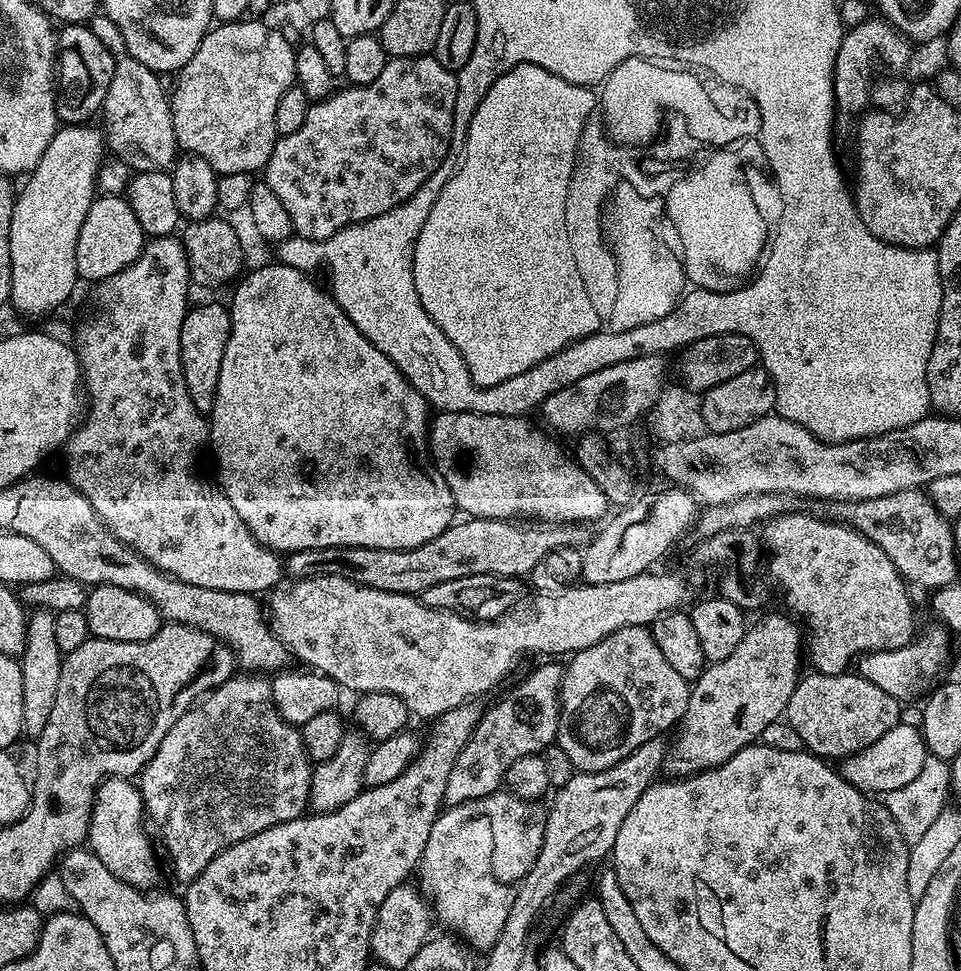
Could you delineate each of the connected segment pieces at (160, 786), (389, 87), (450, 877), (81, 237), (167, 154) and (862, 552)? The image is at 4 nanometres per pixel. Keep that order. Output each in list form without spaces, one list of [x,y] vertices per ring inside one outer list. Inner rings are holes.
[[[233,675],[231,680],[227,680],[225,684],[218,686],[213,692],[209,692],[207,696],[197,700],[186,714],[182,714],[182,718],[178,718],[178,722],[174,722],[174,726],[170,726],[170,730],[166,734],[166,738],[162,738],[154,758],[150,758],[150,762],[140,771],[138,777],[140,797],[144,799],[144,811],[147,819],[154,832],[154,827],[156,827],[156,832],[160,835],[165,850],[168,851],[168,860],[172,863],[177,878],[181,880],[181,885],[186,886],[195,876],[202,874],[202,870],[206,870],[206,866],[222,849],[230,847],[231,844],[237,844],[240,840],[250,838],[254,834],[262,834],[262,830],[266,830],[270,826],[290,822],[294,818],[305,815],[310,804],[308,795],[310,794],[313,767],[313,761],[308,759],[308,751],[304,749],[299,727],[286,723],[282,714],[278,714],[272,701],[272,686],[267,675]]]
[[[429,54],[427,56],[397,56],[389,59],[388,65],[384,67],[382,74],[378,74],[378,78],[374,78],[374,82],[344,86],[324,100],[309,103],[308,113],[302,126],[294,130],[294,134],[286,134],[277,139],[268,159],[268,167],[262,172],[263,179],[270,186],[270,190],[274,190],[282,206],[286,206],[286,214],[290,214],[293,233],[309,242],[323,242],[334,234],[338,234],[338,230],[342,230],[347,224],[361,224],[370,218],[378,218],[380,214],[386,214],[399,204],[406,203],[414,194],[414,190],[418,190],[418,186],[422,186],[422,182],[426,182],[426,178],[430,178],[430,174],[434,174],[434,170],[438,170],[438,166],[446,158],[452,141],[454,102],[457,98],[456,73],[446,70],[446,66],[442,66],[442,62],[438,62],[435,55]]]
[[[501,790],[477,800],[445,807],[436,817],[418,865],[418,884],[426,893],[431,911],[438,917],[439,923],[441,920],[446,927],[453,928],[448,930],[455,933],[469,949],[492,948],[494,942],[498,942],[498,934],[502,934],[502,926],[506,926],[506,918],[510,918],[510,906],[516,897],[516,890],[542,850],[546,812],[540,806],[531,800],[519,800],[511,792]]]
[[[97,195],[90,210],[86,214],[86,222],[82,222],[82,230],[78,230],[78,246],[76,247],[76,275],[81,281],[92,280],[99,282],[126,270],[138,258],[144,249],[146,237],[142,226],[138,226],[138,218],[134,214],[131,204],[124,196]]]
[[[123,61],[115,64],[114,78],[101,108],[105,145],[135,173],[167,171],[175,163],[179,147],[167,89],[164,90],[161,77],[142,63],[134,62],[132,68],[135,72],[124,72]]]
[[[785,511],[763,525],[764,540],[772,555],[768,572],[784,591],[785,606],[793,608],[788,610],[801,621],[808,620],[812,633],[806,636],[806,652],[812,655],[811,667],[822,674],[838,674],[849,671],[857,657],[865,652],[890,651],[911,643],[916,632],[916,616],[912,613],[914,601],[909,585],[881,548],[851,524],[821,516]]]

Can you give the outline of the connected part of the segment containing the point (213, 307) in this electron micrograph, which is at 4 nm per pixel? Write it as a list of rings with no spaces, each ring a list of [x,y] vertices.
[[[200,304],[189,307],[186,318],[182,322],[182,338],[180,339],[180,357],[182,358],[182,378],[186,382],[186,391],[190,394],[190,402],[201,414],[211,413],[214,398],[218,394],[218,374],[222,370],[222,354],[226,354],[226,342],[230,342],[232,329],[232,313],[220,304]]]

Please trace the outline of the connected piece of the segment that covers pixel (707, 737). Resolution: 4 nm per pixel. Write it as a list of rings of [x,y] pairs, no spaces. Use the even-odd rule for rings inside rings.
[[[768,616],[753,623],[738,642],[738,650],[722,662],[708,664],[691,685],[686,714],[664,755],[663,771],[669,772],[669,777],[694,776],[706,768],[717,768],[734,758],[738,750],[759,741],[760,735],[787,713],[790,694],[796,689],[800,652],[802,656],[801,625],[788,616]]]

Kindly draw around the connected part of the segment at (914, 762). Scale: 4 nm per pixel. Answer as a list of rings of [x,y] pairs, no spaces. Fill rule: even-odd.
[[[898,723],[877,742],[843,759],[840,773],[851,785],[874,796],[884,796],[902,786],[908,786],[922,772],[930,755],[925,746],[923,732],[914,726]]]

